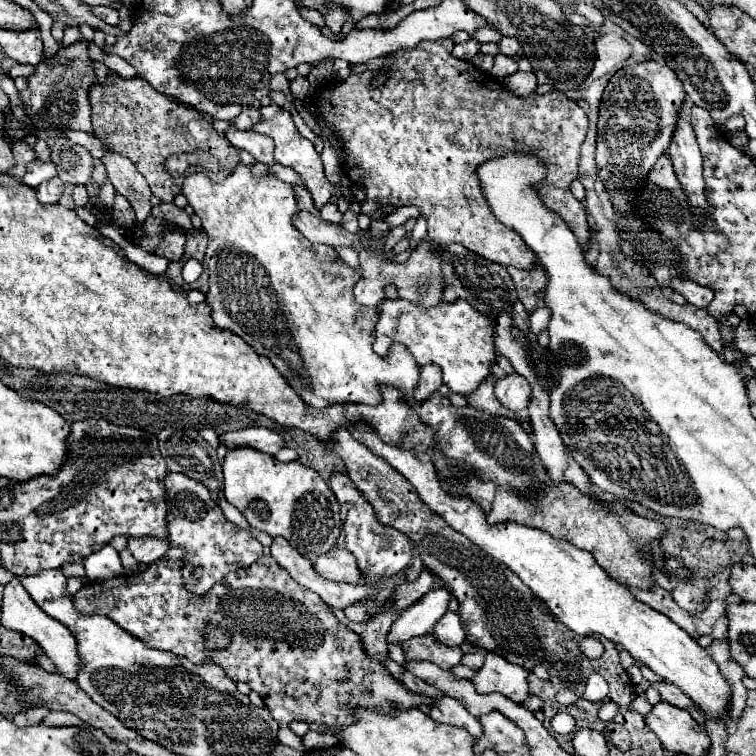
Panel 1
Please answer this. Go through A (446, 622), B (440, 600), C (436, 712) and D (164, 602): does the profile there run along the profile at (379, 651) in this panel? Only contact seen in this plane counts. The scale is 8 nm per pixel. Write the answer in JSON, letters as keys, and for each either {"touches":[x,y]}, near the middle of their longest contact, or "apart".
{"A":"apart","B":{"touches":[390,628]},"C":"apart","D":{"touches":[355,632]}}

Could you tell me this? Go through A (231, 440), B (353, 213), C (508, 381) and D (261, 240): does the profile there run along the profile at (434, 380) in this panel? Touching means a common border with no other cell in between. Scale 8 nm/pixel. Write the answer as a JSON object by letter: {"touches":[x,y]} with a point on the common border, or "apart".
{"A":"apart","B":"apart","C":"apart","D":{"touches":[418,382]}}

